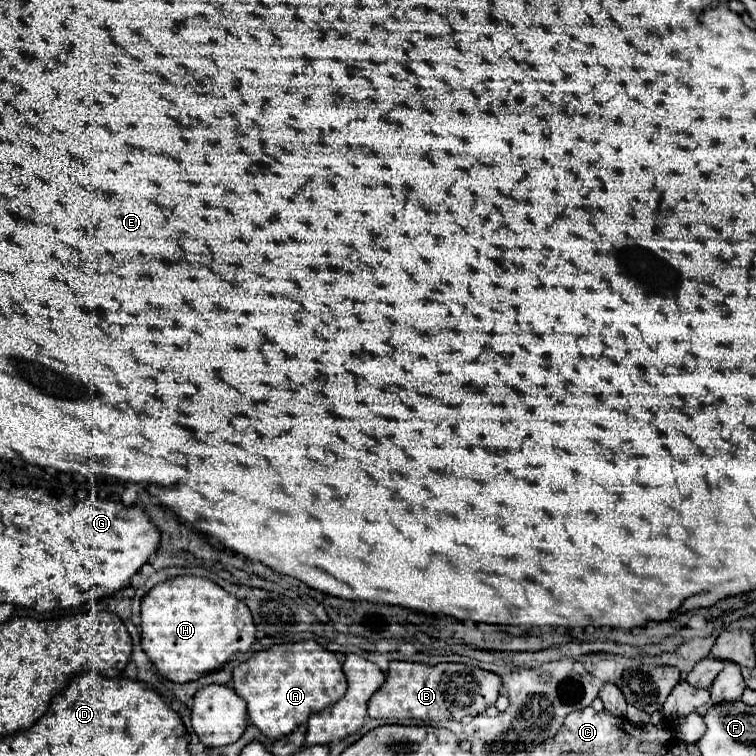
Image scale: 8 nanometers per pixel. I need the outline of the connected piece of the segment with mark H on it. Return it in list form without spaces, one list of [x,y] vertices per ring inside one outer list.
[[[176,577],[168,579],[142,599],[142,623],[140,623],[140,637],[142,649],[156,665],[156,669],[174,683],[188,683],[200,679],[204,673],[220,671],[228,661],[232,661],[234,653],[250,651],[250,645],[256,641],[256,627],[250,615],[250,609],[238,597],[230,595],[222,587],[218,587],[210,579],[200,577]]]

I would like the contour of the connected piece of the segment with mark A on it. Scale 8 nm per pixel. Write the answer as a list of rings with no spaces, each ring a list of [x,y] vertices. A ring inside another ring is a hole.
[[[316,641],[274,645],[268,651],[258,651],[234,669],[232,679],[234,691],[248,705],[250,721],[272,739],[286,737],[296,727],[304,725],[310,715],[332,707],[346,693],[342,663]]]

